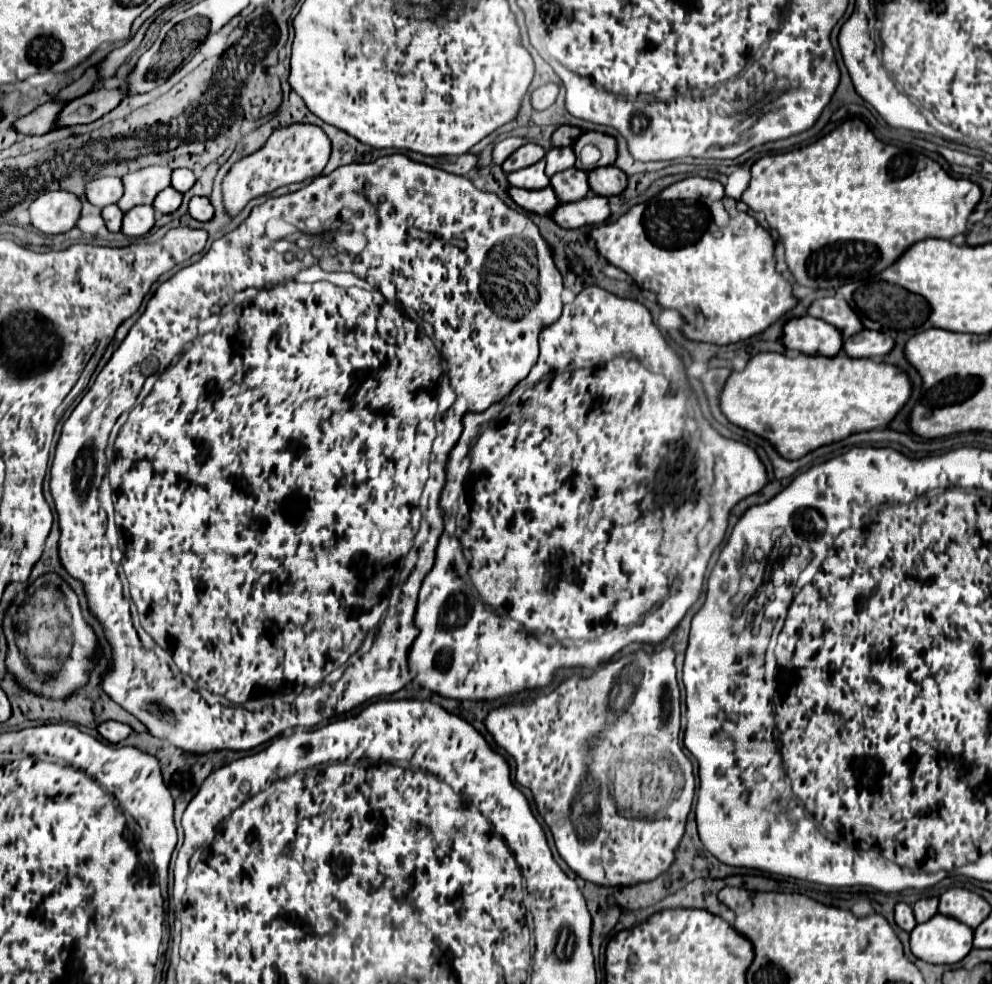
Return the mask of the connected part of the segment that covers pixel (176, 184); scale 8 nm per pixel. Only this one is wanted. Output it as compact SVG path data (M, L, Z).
M174 169L172 171L172 187L180 193L188 191L194 185L194 181L196 181L196 177L190 169Z

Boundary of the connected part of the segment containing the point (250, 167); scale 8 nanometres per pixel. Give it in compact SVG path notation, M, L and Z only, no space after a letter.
M294 123L282 129L276 129L264 147L252 155L236 161L222 181L224 193L224 209L228 215L236 217L250 199L272 193L278 187L290 183L302 183L306 179L318 177L330 159L330 143L328 135L312 123Z

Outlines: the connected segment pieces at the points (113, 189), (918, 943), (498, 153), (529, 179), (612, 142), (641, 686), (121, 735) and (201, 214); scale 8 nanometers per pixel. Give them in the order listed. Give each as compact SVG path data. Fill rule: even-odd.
M100 177L86 187L86 199L96 207L108 207L116 203L124 193L120 177Z
M936 913L928 923L914 927L910 933L910 947L912 953L926 963L952 965L970 953L972 937L974 931L970 927Z
M506 137L506 139L498 141L496 147L494 147L494 153L492 153L494 163L496 163L496 165L502 165L502 163L506 161L506 157L508 157L510 153L514 153L518 147L522 147L524 143L526 143L526 141L524 141L522 137Z
M544 159L540 163L534 163L532 167L524 167L520 171L510 173L508 181L512 187L522 187L522 189L544 189L550 185L550 179L544 173Z
M588 131L588 133L582 133L582 135L576 139L576 143L574 143L574 151L576 151L576 157L578 157L578 161L576 161L576 167L578 167L578 169L588 169L588 167L584 167L582 161L580 161L580 151L582 151L582 147L588 145L588 143L596 145L596 147L600 149L600 153L602 153L600 161L598 161L594 167L612 165L612 163L616 161L616 139L614 139L612 135L606 135L606 133Z
M662 649L660 653L632 653L616 661L598 667L590 677L570 677L558 689L548 695L540 695L524 705L504 705L492 709L486 717L486 729L494 741L516 759L516 781L528 787L534 795L536 807L550 827L560 857L582 879L598 885L634 885L638 881L650 881L666 871L674 861L674 849L684 833L686 817L690 813L694 797L692 763L678 747L680 731L680 689L676 683L674 651ZM634 735L652 735L666 743L668 751L680 763L684 775L684 787L680 797L672 801L662 817L656 819L626 819L620 815L616 801L610 795L608 763L618 745Z
M104 721L98 725L98 733L110 743L120 743L132 733L132 727L124 723L116 723L116 721Z
M192 197L188 203L188 213L198 221L208 221L214 215L214 207L210 205L208 197Z

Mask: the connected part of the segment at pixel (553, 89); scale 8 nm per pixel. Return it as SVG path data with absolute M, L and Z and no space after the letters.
M546 83L546 85L538 87L532 93L532 107L536 107L536 109L550 107L556 101L558 93L560 93L560 85L556 85L556 83Z

